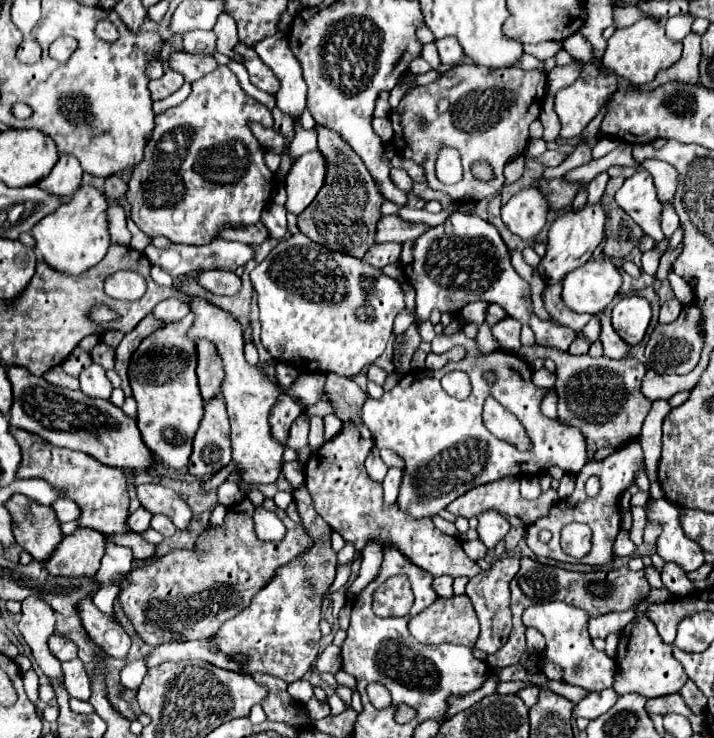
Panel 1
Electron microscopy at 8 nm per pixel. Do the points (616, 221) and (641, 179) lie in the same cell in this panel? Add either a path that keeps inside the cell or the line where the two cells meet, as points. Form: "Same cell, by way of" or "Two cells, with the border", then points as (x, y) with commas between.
Two cells, with the border (624, 179), (623, 185), (614, 195), (615, 200), (639, 224), (644, 234)

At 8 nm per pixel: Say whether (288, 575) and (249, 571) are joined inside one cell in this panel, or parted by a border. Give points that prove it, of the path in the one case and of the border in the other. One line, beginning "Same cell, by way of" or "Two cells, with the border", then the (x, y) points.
Two cells, with the border (253, 600), (256, 593), (259, 593), (265, 586), (269, 585), (269, 582), (271, 582), (272, 577), (275, 577), (279, 568), (298, 560), (305, 553)

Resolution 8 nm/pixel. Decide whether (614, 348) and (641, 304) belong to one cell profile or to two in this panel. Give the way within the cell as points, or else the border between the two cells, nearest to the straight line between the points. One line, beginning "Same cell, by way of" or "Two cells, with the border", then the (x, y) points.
Two cells, with the border (611, 316), (611, 324), (613, 325), (615, 332), (618, 332), (620, 339), (623, 339), (623, 342), (626, 342), (630, 347)

